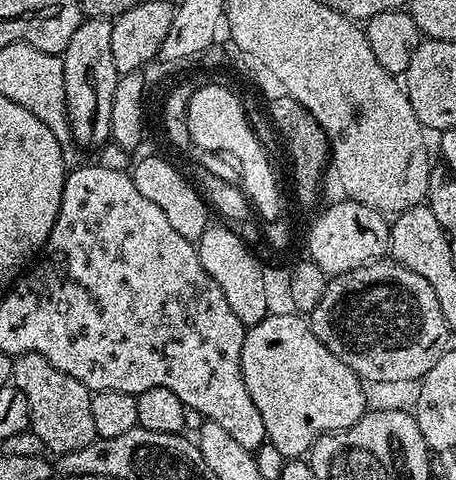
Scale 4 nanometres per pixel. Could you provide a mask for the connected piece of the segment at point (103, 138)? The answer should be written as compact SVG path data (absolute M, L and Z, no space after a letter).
M88 19L69 37L69 45L62 53L65 69L65 101L67 102L67 124L71 126L71 138L80 148L108 146L111 138L113 114L113 89L117 89L120 73L113 65L113 29L110 19Z

